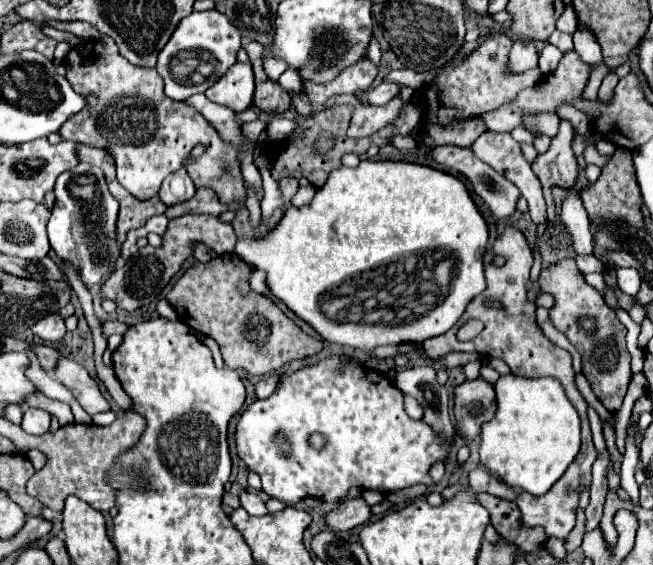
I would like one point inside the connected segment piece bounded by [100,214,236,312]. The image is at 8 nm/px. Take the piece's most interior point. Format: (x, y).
(139, 282)

